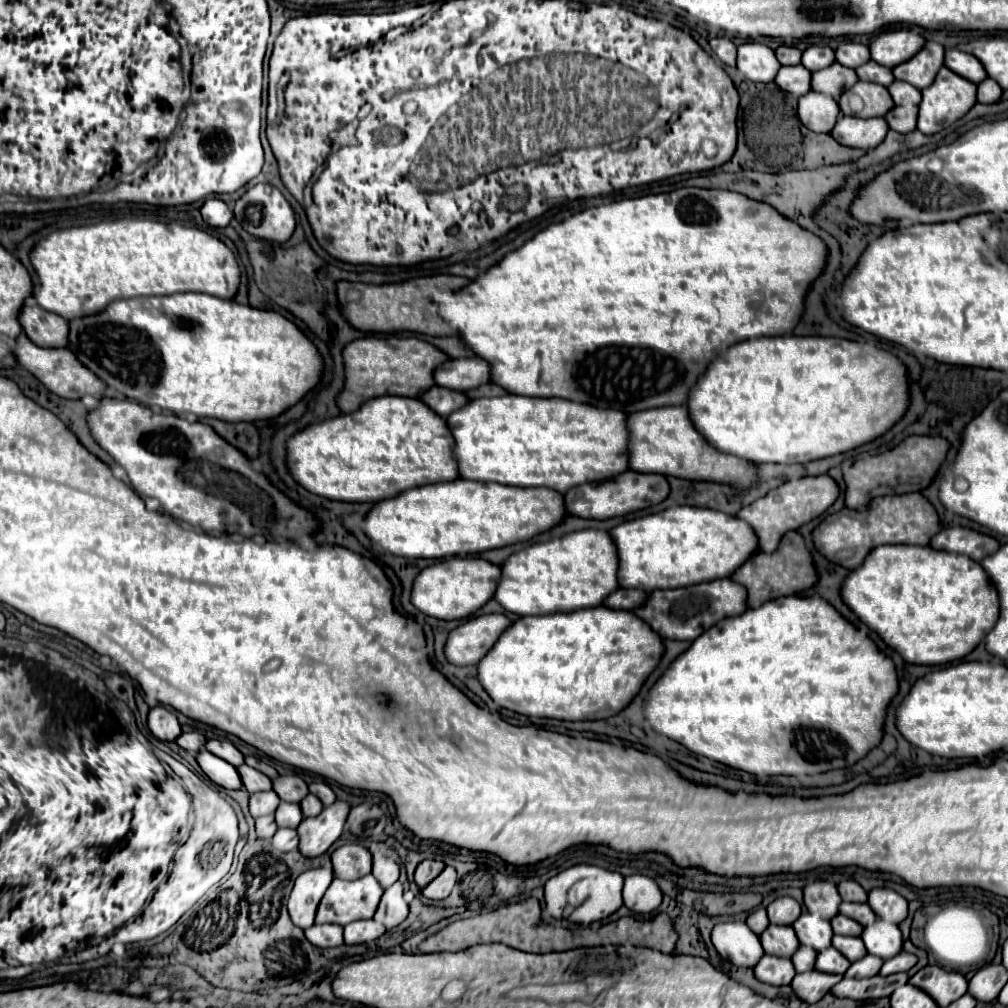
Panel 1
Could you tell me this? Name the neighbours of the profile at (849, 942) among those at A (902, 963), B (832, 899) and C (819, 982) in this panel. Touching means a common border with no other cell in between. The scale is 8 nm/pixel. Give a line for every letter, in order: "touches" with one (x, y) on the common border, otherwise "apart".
A: apart
B: apart
C: apart

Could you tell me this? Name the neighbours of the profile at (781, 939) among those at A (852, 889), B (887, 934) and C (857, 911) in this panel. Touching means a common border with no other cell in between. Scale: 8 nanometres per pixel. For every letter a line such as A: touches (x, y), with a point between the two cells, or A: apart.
A: apart
B: apart
C: apart

